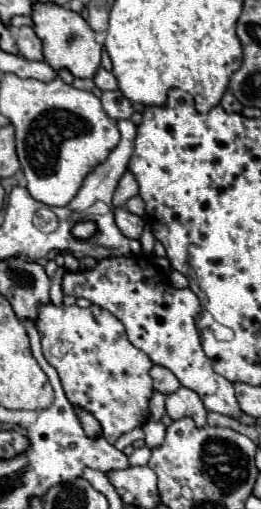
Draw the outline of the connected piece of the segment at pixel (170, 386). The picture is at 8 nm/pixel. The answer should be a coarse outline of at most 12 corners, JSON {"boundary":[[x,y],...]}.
{"boundary":[[153,364],[153,388],[161,394],[179,390],[177,376],[159,364]]}

